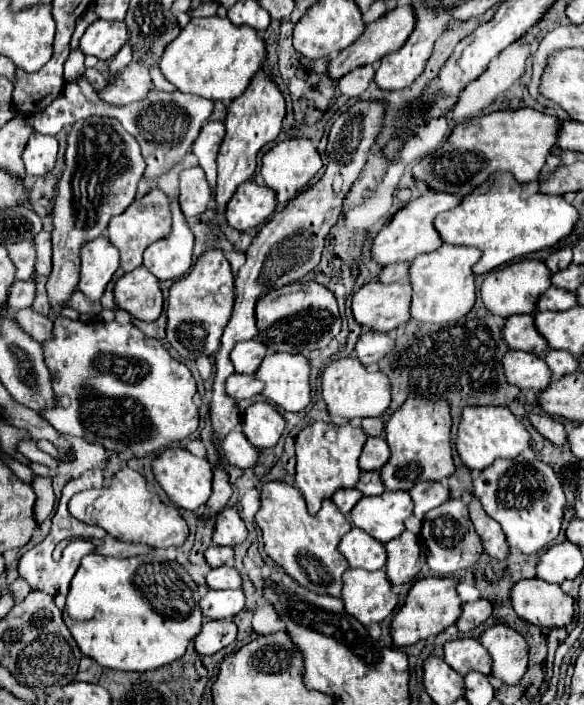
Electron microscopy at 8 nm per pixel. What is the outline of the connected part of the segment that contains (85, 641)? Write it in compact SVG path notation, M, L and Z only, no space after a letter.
M98 553L82 557L70 583L64 623L82 655L118 671L148 671L184 657L188 643L202 629L198 585L178 561L158 561L154 555L128 559Z

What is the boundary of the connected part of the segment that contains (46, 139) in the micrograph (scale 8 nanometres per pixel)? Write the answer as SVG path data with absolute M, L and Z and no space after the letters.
M32 133L26 149L22 153L22 161L28 175L46 175L56 161L58 155L58 141L56 137Z

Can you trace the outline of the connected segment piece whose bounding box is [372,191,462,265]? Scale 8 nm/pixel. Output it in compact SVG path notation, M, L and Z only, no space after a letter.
M426 193L410 203L406 203L388 225L382 227L382 231L376 235L374 245L372 245L372 255L380 265L390 265L390 263L398 263L398 261L412 261L414 257L428 253L428 251L436 251L442 241L440 235L436 233L434 227L434 219L438 213L442 211L450 211L454 209L458 203L462 201L462 197L450 195L450 193Z

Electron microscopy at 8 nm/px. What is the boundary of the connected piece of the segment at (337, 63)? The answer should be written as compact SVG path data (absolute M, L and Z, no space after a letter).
M402 5L402 7L396 7L388 13L384 13L380 19L366 25L364 33L360 35L360 41L354 41L348 49L344 49L344 53L340 53L336 59L330 61L328 73L334 79L340 79L342 75L346 75L348 71L352 71L356 67L362 67L362 65L368 65L368 63L378 63L384 55L400 49L404 45L404 41L408 41L414 25L416 25L416 15L414 15L412 5Z

